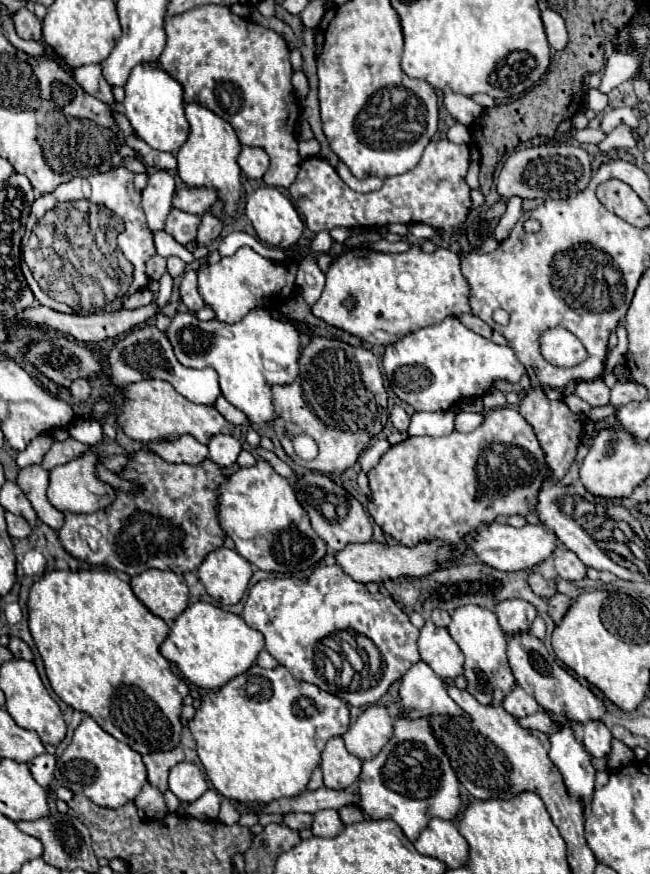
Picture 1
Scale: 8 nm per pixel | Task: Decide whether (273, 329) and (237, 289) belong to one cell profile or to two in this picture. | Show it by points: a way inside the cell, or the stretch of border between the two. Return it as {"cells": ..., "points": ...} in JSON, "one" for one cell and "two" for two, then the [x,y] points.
{"cells":"two","points":[[216,319],[220,320],[221,322],[226,322],[227,324],[236,324],[238,321],[241,321],[251,310],[254,310],[255,308],[267,308]]}

